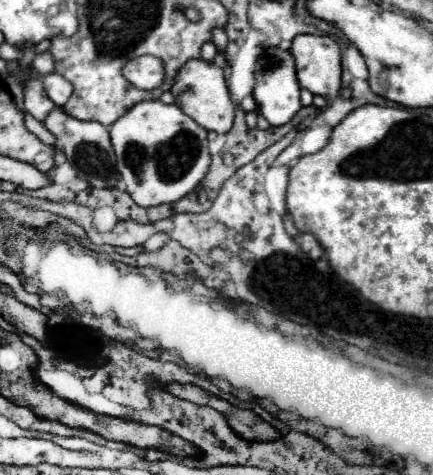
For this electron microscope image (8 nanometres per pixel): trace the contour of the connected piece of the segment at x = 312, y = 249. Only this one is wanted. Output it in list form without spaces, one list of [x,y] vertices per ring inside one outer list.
[[[302,233],[302,235],[298,237],[298,243],[300,243],[300,249],[302,249],[310,259],[314,259],[314,261],[324,255],[322,245],[320,245],[320,243],[316,241],[316,237],[310,235],[310,233]]]

